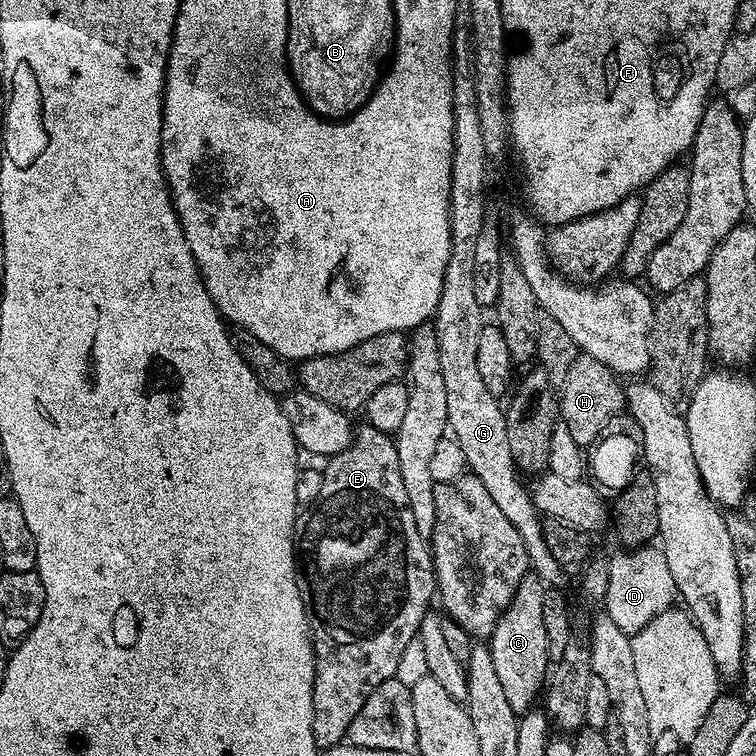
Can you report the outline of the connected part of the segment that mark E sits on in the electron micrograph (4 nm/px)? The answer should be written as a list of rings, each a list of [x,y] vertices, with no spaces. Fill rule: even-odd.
[[[367,422],[355,429],[352,445],[331,457],[323,465],[322,494],[318,494],[315,504],[305,507],[297,515],[296,528],[292,531],[292,542],[296,549],[296,581],[302,594],[302,602],[306,610],[308,628],[312,631],[312,653],[316,655],[316,673],[312,679],[312,729],[317,749],[333,748],[347,737],[350,722],[354,722],[354,714],[362,710],[362,702],[370,698],[370,694],[382,682],[393,679],[398,670],[398,662],[402,659],[402,650],[417,639],[422,618],[433,607],[437,595],[436,572],[432,569],[432,554],[429,541],[418,534],[418,526],[414,526],[414,514],[410,514],[410,498],[406,498],[406,485],[402,482],[402,474],[398,471],[398,450],[396,441],[389,433],[374,430]]]

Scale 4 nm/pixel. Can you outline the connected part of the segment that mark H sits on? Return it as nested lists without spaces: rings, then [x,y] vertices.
[[[580,354],[577,355],[574,366],[570,366],[566,382],[558,389],[558,416],[582,450],[592,447],[606,422],[625,411],[625,385],[619,382],[621,383],[617,373],[598,362],[598,358]]]

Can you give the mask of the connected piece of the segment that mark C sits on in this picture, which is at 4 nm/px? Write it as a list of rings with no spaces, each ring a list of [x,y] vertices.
[[[529,574],[518,586],[510,606],[498,618],[490,637],[490,647],[494,658],[494,671],[502,682],[502,691],[510,706],[518,714],[523,714],[541,699],[544,685],[550,671],[550,661],[546,650],[546,625],[542,619],[542,598],[546,585],[539,576]]]

